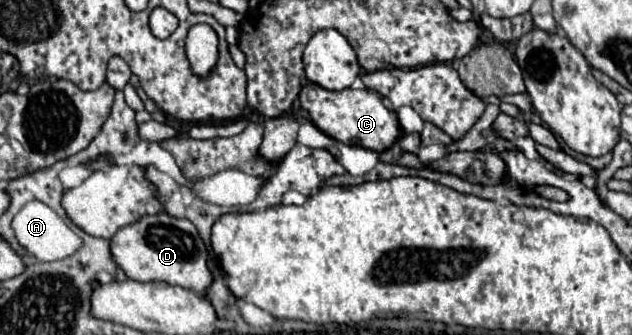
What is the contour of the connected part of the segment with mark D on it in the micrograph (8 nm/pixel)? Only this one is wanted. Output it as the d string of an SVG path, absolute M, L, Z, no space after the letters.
M164 211L144 215L136 223L122 227L110 239L110 253L126 277L134 281L164 281L184 289L194 289L200 295L212 283L212 275L206 267L208 249L198 237L196 227L188 219L176 219Z

